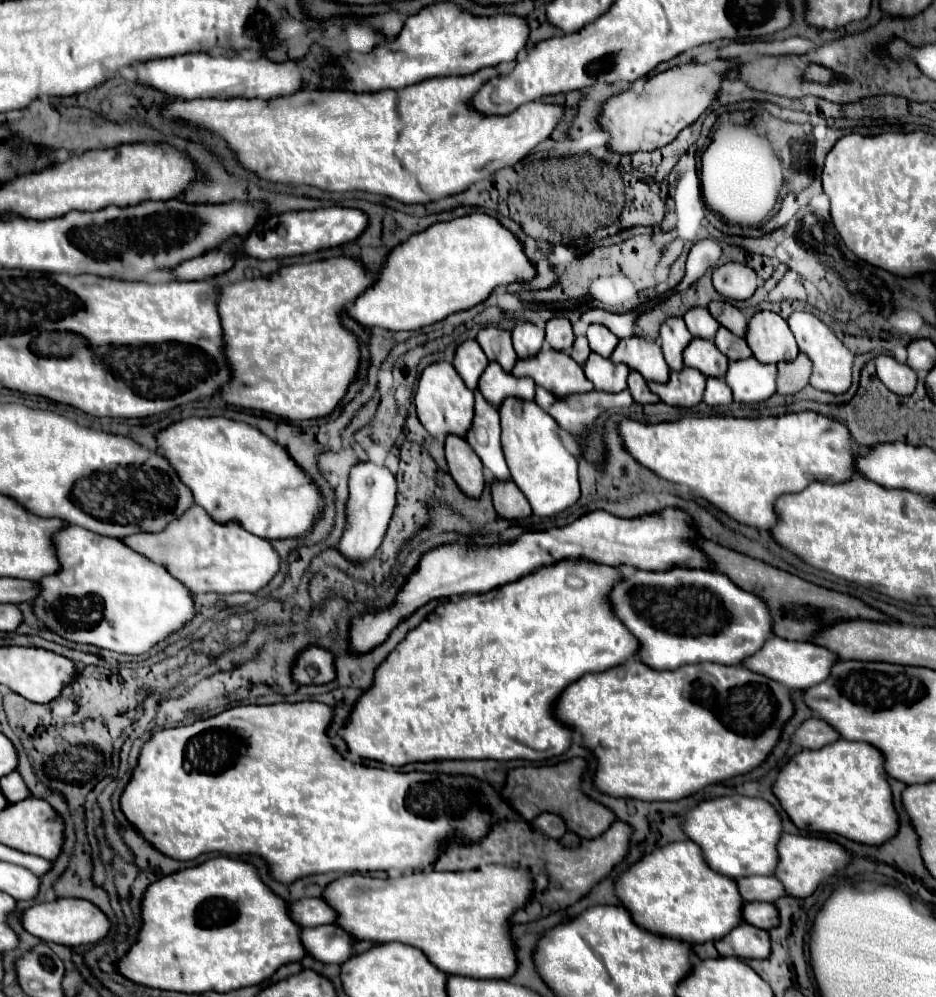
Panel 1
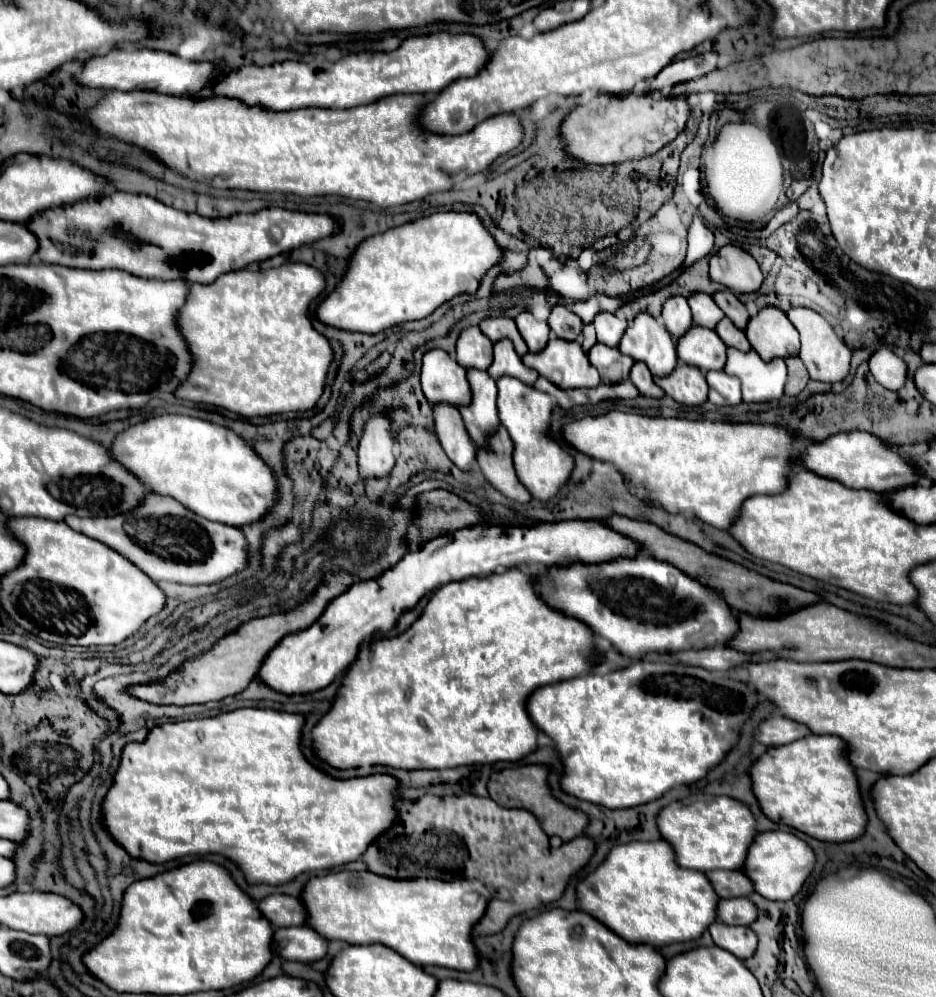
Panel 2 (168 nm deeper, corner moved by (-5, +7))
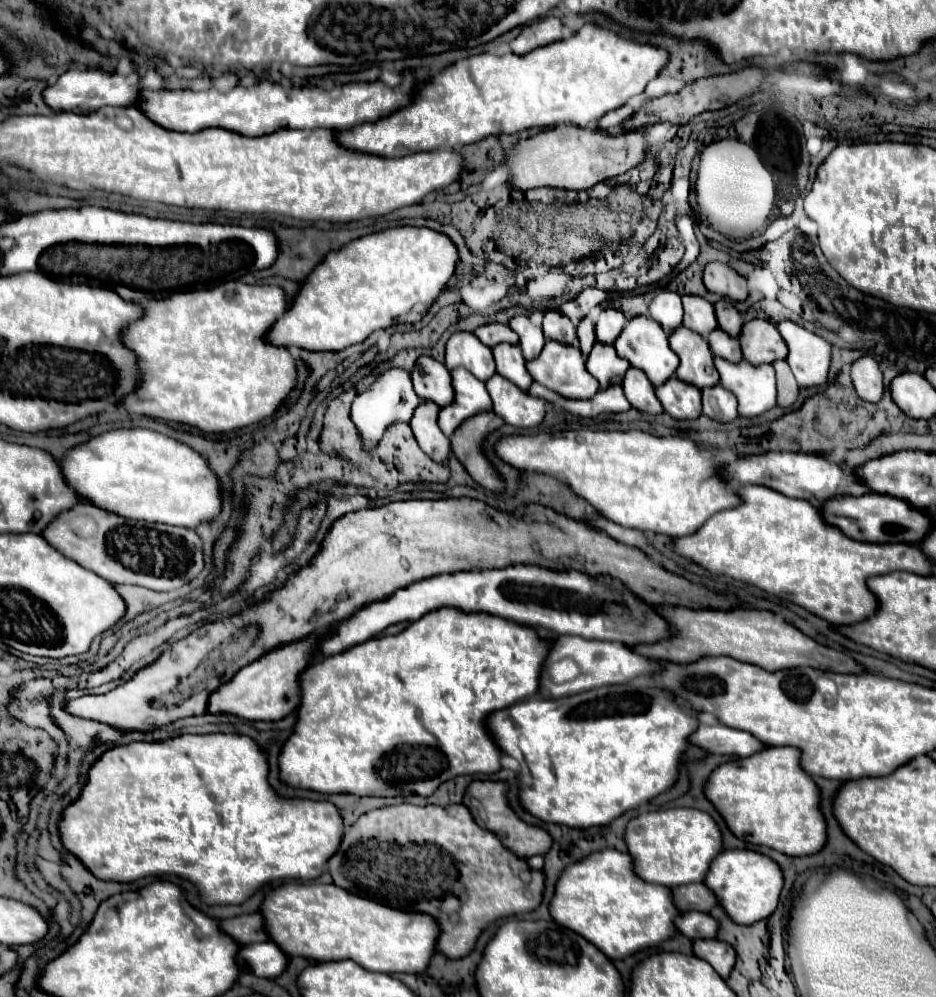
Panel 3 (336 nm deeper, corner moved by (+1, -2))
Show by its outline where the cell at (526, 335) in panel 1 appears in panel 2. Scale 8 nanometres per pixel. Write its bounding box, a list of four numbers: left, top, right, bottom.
[516,312,550,352]

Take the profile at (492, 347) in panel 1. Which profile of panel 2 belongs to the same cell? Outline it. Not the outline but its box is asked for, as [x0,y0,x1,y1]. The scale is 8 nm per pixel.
[478,318,528,356]

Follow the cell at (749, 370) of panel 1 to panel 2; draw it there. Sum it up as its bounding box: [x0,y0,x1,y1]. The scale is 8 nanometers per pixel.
[724,348,786,402]

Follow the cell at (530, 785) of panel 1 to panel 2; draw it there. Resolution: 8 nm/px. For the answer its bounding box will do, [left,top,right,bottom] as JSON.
[488,764,590,842]

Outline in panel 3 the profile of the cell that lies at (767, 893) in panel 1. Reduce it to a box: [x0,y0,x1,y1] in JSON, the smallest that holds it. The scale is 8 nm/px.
[672,883,716,913]

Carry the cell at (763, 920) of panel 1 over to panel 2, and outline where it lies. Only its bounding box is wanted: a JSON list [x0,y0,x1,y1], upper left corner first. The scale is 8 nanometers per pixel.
[720,898,758,926]

